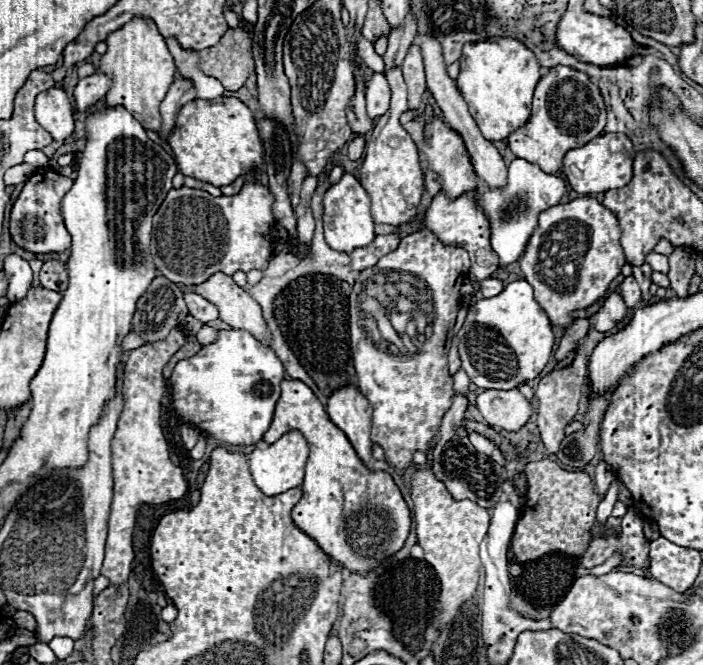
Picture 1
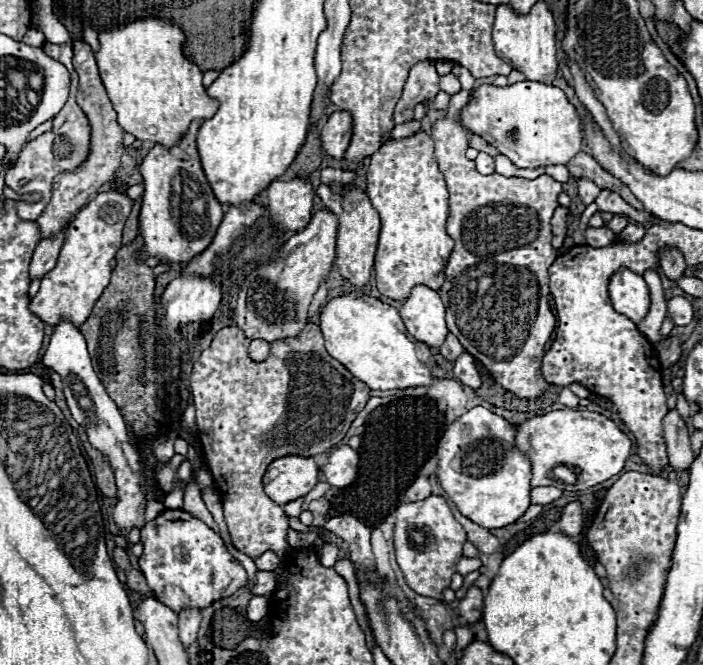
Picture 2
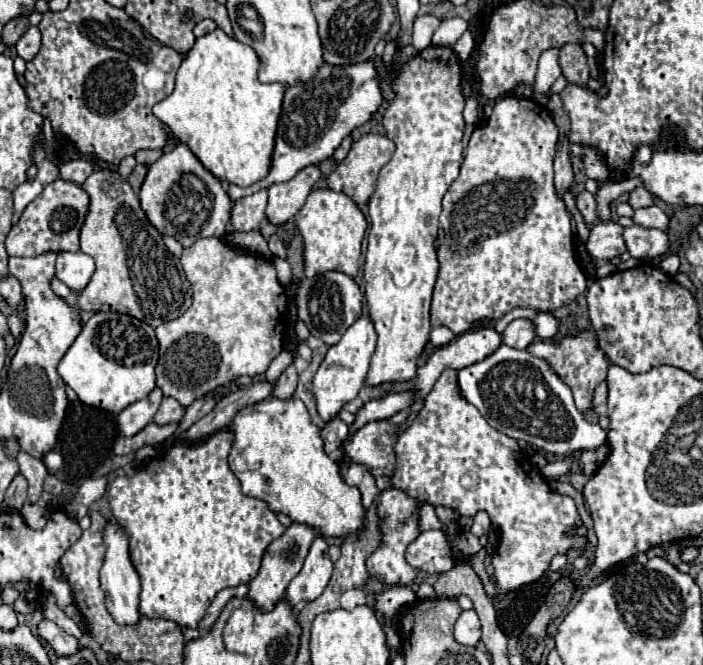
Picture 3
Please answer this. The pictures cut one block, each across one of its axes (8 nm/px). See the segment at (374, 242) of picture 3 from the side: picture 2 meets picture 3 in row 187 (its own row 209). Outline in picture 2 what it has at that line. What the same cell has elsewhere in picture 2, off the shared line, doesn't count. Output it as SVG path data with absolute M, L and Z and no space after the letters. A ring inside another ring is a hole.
M416 132L408 138L390 138L370 156L366 172L366 194L382 218L380 244L374 262L374 276L380 294L392 300L406 300L414 286L440 290L444 268L454 250L454 240L446 234L448 188L434 158L434 140Z

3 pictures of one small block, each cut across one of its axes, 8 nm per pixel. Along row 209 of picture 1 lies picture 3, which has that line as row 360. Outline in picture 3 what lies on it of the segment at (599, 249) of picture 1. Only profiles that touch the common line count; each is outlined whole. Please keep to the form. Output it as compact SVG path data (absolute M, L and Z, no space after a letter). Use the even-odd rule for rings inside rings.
M580 332L576 336L566 336L558 346L554 342L534 340L526 350L530 354L538 356L538 358L546 358L550 362L550 366L554 366L554 372L572 388L574 402L582 412L592 408L592 392L594 392L596 384L606 380L608 360L602 354L602 350L598 348L598 344L596 344L596 340L594 340L594 336L590 332Z

